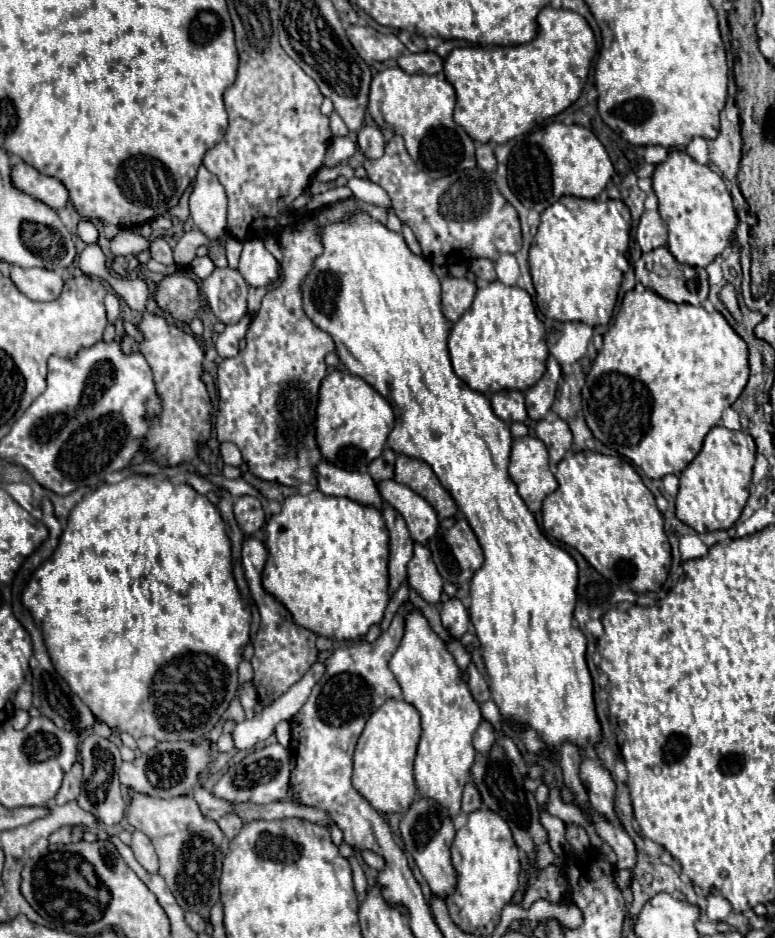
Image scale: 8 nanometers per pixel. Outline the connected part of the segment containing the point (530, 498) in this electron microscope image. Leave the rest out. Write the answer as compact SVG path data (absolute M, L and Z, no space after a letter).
M532 436L516 438L510 456L510 478L518 486L518 494L526 506L540 514L542 500L558 488L554 474L548 468L548 450L542 440Z

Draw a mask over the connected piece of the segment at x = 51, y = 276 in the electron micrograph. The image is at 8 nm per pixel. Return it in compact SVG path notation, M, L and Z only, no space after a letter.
M12 266L10 278L22 294L26 294L30 300L36 302L56 300L64 288L62 276L54 270L44 270L44 268Z

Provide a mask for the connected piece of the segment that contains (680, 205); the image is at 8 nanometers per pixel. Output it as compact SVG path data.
M672 150L668 160L656 166L652 182L660 202L660 216L668 228L668 250L680 264L706 268L724 252L738 226L734 202L722 176L694 162L686 152Z

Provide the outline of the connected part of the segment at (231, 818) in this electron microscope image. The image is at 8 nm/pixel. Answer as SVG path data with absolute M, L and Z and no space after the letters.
M228 814L228 816L224 816L224 818L218 822L218 826L220 826L220 830L224 832L224 836L226 836L228 840L232 840L232 838L240 832L242 820L240 820L236 814Z

